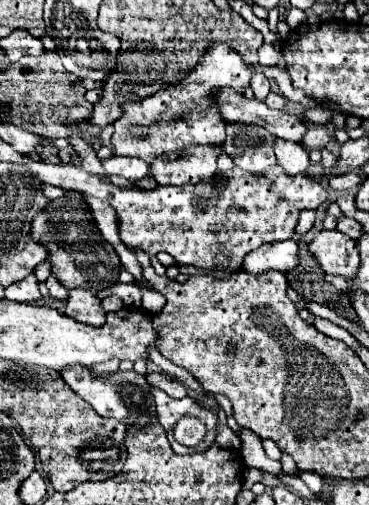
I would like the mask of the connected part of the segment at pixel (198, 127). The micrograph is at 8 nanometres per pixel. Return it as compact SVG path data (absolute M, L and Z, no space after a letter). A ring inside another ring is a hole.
M224 42L210 44L204 56L200 58L200 64L184 76L180 84L170 84L168 88L162 88L156 92L156 96L146 96L144 100L126 100L120 104L120 120L116 120L114 134L112 134L112 146L114 154L126 154L140 158L148 164L152 164L158 156L164 156L168 152L186 150L191 146L198 145L220 145L224 144L226 138L226 120L220 116L220 110L216 108L216 92L220 88L228 86L236 92L244 92L250 86L250 78L262 72L268 76L268 66L248 66L244 64L240 52L228 48ZM134 126L148 128L148 134L142 138L130 136L130 130Z

